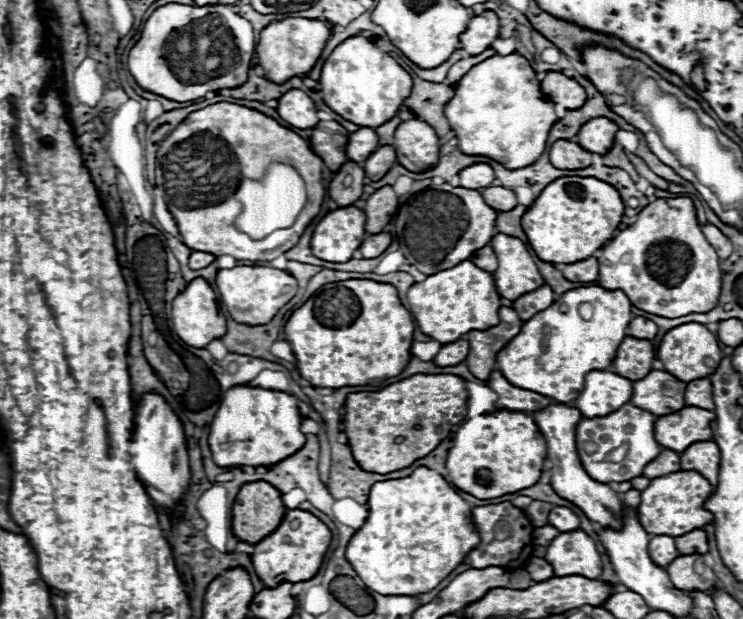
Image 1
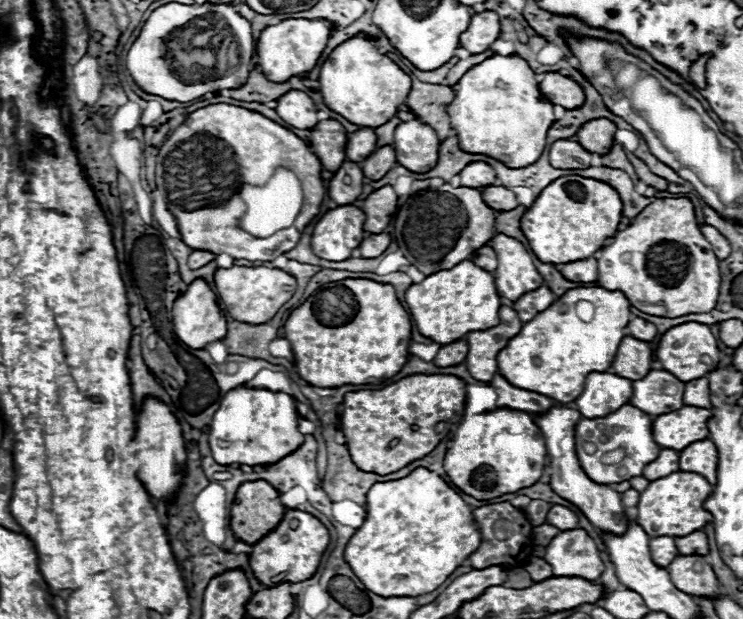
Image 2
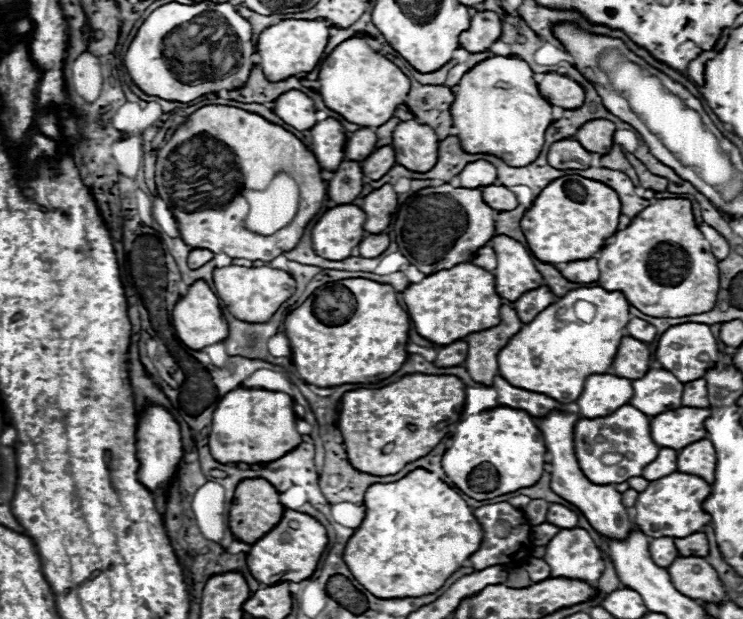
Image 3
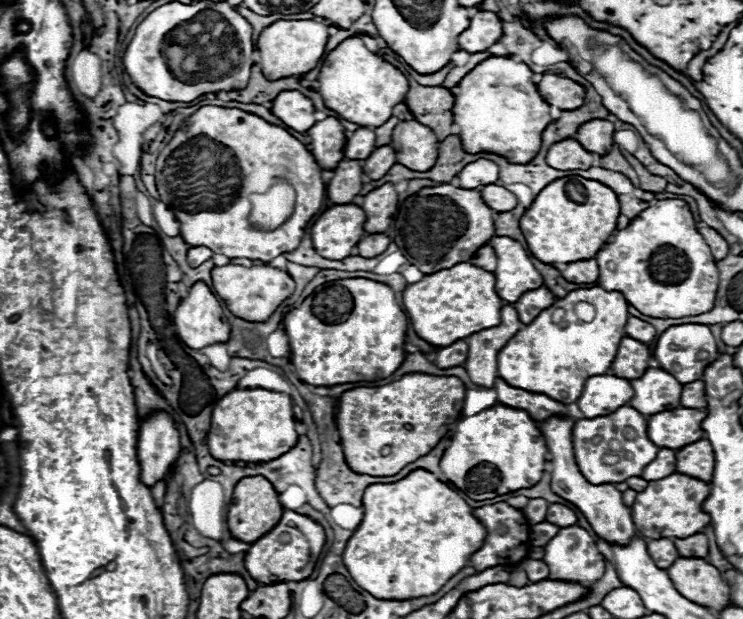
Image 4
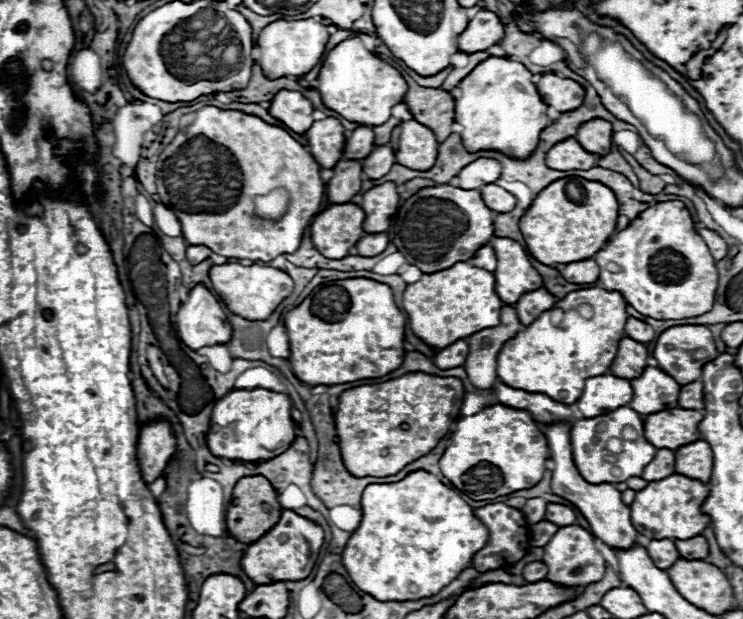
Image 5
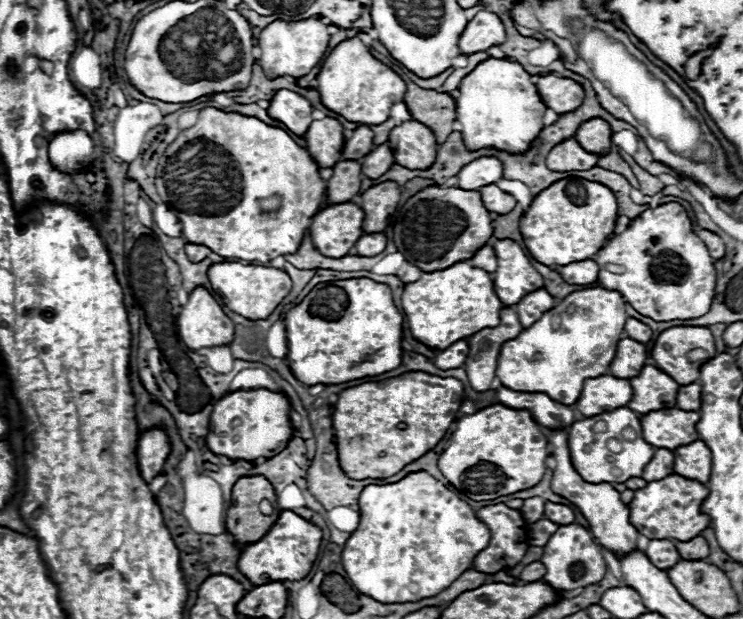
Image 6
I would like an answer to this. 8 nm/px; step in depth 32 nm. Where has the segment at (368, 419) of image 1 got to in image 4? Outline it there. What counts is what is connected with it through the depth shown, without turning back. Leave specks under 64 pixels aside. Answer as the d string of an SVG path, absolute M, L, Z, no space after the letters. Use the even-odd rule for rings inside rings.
M406 374L396 382L378 386L378 388L354 388L340 396L336 424L342 438L342 448L348 466L358 474L368 476L394 476L406 464L428 454L448 432L448 424L462 416L464 406L464 384L456 376L432 376L432 374ZM388 446L388 454L382 450Z

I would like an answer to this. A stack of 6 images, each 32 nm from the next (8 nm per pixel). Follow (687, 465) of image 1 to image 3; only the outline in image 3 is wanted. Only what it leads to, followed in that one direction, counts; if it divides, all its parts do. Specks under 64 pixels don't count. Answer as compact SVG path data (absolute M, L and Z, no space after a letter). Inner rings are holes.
M698 440L678 450L678 470L686 474L696 474L708 484L714 484L716 472L716 450L710 440Z

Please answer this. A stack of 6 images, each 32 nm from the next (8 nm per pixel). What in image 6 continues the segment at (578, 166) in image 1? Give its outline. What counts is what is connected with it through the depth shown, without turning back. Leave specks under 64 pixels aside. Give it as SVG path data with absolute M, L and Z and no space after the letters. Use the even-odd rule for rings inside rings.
M574 138L556 144L546 156L546 166L554 172L590 170L596 166L596 162L598 162L598 154L586 152Z

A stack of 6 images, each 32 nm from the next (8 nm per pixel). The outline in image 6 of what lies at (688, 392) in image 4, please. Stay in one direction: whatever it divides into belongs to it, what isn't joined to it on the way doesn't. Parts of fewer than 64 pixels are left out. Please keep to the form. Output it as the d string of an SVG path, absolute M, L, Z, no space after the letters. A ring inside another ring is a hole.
M692 382L688 386L680 386L678 396L676 396L676 406L680 410L700 410L700 406L702 406L702 384Z

